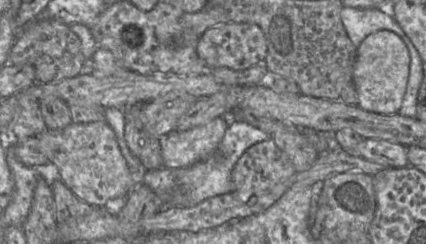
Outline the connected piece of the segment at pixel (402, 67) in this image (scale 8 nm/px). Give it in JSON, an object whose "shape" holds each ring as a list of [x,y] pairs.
{"shape":[[[381,30],[369,34],[357,47],[353,69],[357,105],[378,114],[397,114],[405,96],[410,71],[410,53],[404,41],[394,32]]]}

